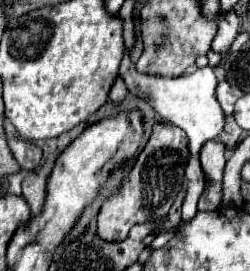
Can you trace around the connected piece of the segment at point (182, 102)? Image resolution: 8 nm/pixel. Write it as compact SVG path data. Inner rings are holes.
M125 50L119 74L123 76L127 88L133 94L141 94L143 98L147 98L153 104L153 108L157 110L157 114L163 122L173 122L175 126L183 128L187 138L189 138L190 157L185 167L187 194L182 205L181 218L181 222L187 222L197 213L197 203L205 187L204 174L199 161L199 151L207 140L213 140L221 134L223 124L225 124L223 110L221 110L221 106L215 98L215 86L217 86L215 72L213 72L211 66L205 66L205 68L197 68L193 72L187 72L183 76L177 76L177 78L161 78L161 76L143 78L143 74L139 74L135 70L135 66L129 58L129 52Z

